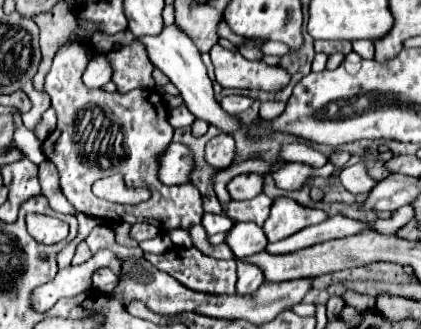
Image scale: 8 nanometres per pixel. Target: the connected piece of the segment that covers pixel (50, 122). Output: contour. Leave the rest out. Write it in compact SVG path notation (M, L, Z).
M48 108L42 116L44 116L44 118L42 118L40 126L34 128L34 133L41 142L49 136L47 134L56 128L56 112L54 112L54 108Z

